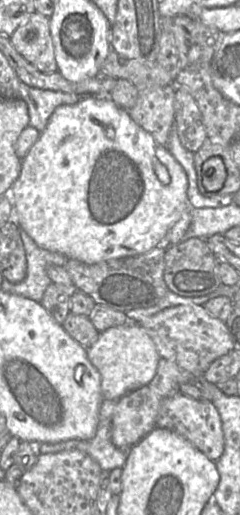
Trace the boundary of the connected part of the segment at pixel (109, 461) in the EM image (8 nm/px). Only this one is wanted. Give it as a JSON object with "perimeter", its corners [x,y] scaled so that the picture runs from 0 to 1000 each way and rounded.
{"perimeter":[[[429,777],[417,790],[404,839],[383,852],[296,852],[242,860],[171,860],[171,882],[321,872],[375,883],[433,918],[454,918],[475,909],[508,909],[529,893],[538,874],[483,868],[463,854],[463,817],[488,779]]]}

